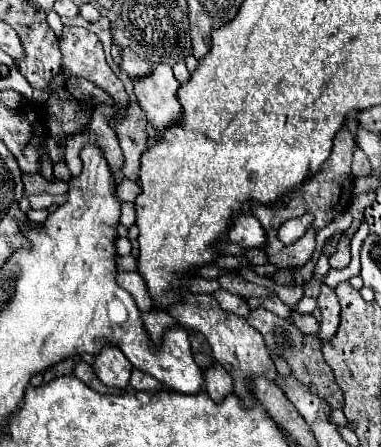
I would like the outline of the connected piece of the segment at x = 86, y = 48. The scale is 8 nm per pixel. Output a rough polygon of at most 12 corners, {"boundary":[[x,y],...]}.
{"boundary":[[65,27],[63,75],[85,77],[115,99],[117,117],[127,113],[127,93],[105,61],[99,37]]}

